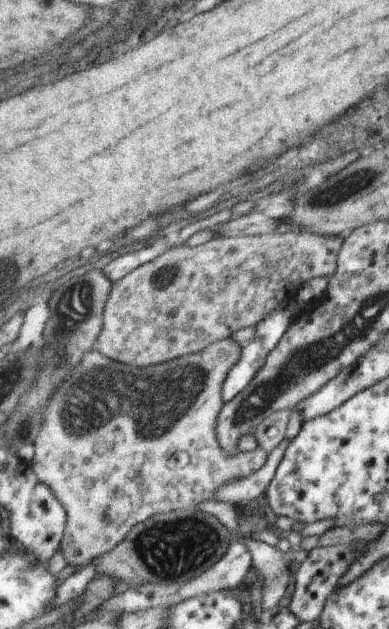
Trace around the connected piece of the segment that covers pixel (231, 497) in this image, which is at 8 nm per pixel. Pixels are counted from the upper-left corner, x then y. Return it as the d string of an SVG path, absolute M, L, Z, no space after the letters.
M283 439L277 449L273 449L265 461L265 465L255 471L253 475L244 477L232 484L221 485L217 491L213 491L215 501L229 502L234 506L246 505L257 498L257 496L266 488L273 479L276 469L288 448L290 442Z

